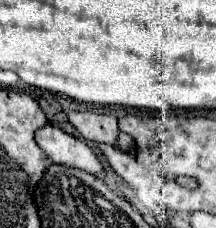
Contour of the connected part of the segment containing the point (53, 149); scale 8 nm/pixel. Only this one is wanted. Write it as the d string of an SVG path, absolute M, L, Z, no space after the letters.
M46 124L44 128L40 128L36 132L36 144L48 154L48 158L54 164L62 164L62 166L84 170L88 174L98 176L100 180L104 180L104 176L106 176L104 166L98 160L96 152L86 142L66 134L58 126Z

